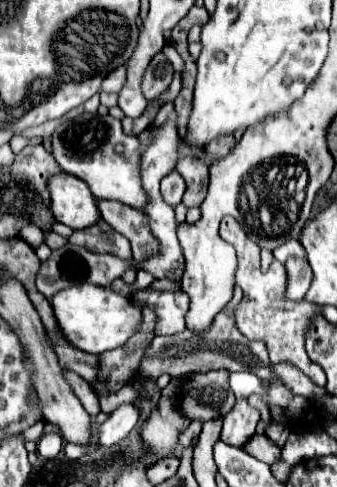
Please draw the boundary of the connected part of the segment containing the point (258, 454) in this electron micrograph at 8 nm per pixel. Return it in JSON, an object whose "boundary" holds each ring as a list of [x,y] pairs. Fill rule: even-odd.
{"boundary":[[[254,436],[246,446],[244,446],[246,452],[250,452],[254,458],[266,462],[266,464],[274,464],[278,458],[280,458],[281,448],[278,444],[274,444],[268,436]]]}

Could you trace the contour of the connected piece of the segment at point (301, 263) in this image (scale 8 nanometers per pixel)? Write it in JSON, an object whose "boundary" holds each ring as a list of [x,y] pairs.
{"boundary":[[[290,258],[286,262],[286,268],[288,268],[286,296],[290,296],[290,300],[302,300],[312,282],[312,268],[306,258]]]}

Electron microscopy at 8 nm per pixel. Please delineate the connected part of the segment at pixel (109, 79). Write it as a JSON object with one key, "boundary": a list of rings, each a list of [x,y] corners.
{"boundary":[[[120,66],[113,70],[102,81],[102,90],[108,93],[119,93],[126,82],[126,67]]]}

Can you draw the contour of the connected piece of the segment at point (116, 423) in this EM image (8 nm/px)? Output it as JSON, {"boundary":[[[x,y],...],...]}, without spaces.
{"boundary":[[[122,404],[118,406],[108,420],[100,426],[98,430],[98,444],[104,448],[110,448],[114,444],[118,444],[122,438],[126,438],[130,434],[130,430],[134,430],[134,426],[140,420],[140,408],[136,404]]]}

